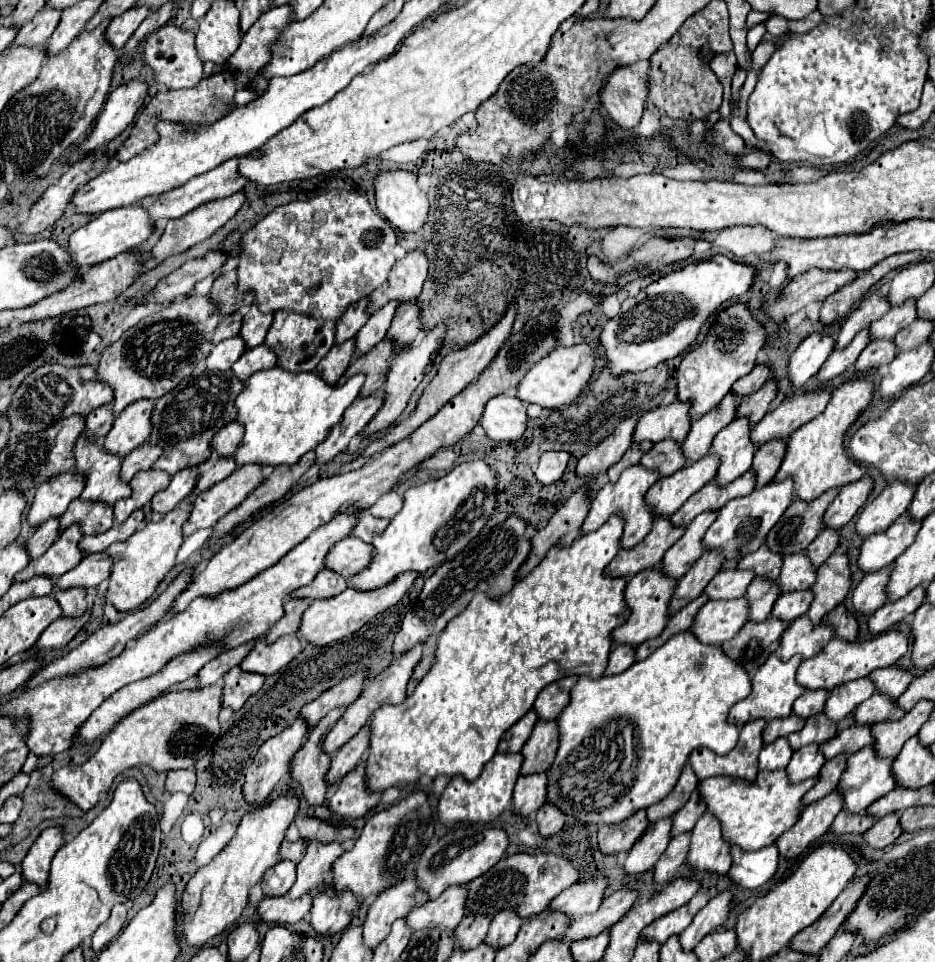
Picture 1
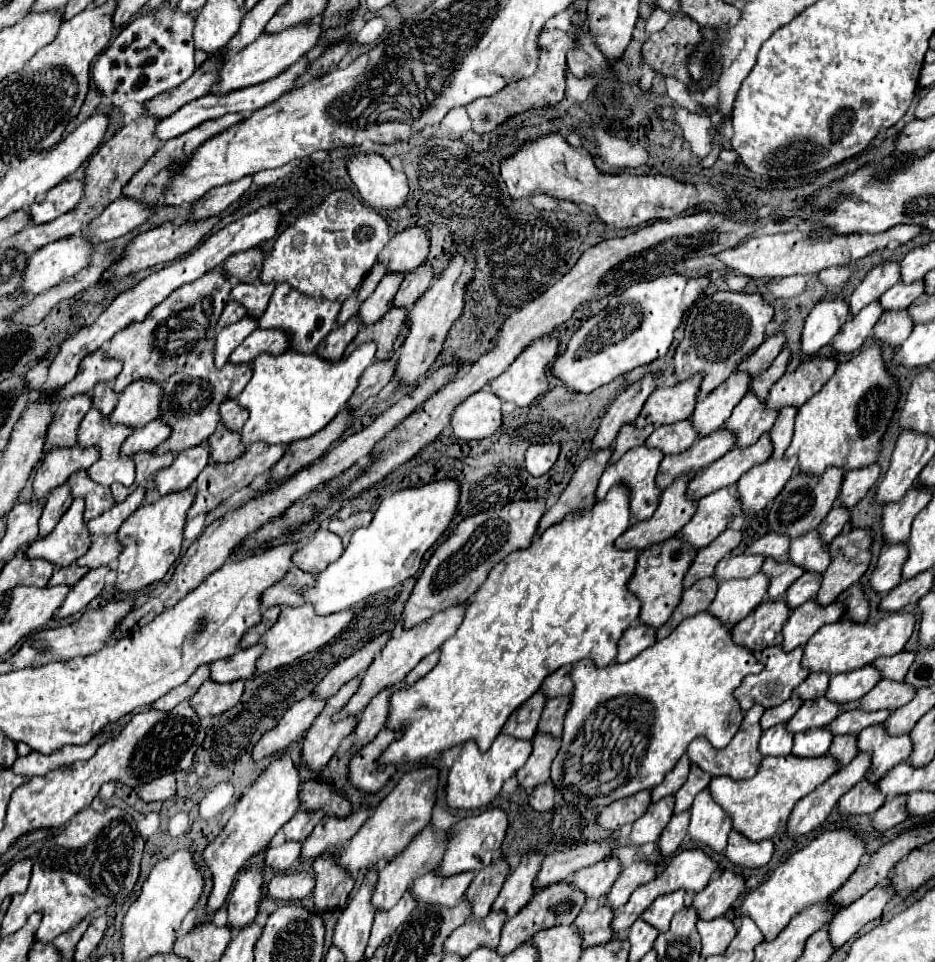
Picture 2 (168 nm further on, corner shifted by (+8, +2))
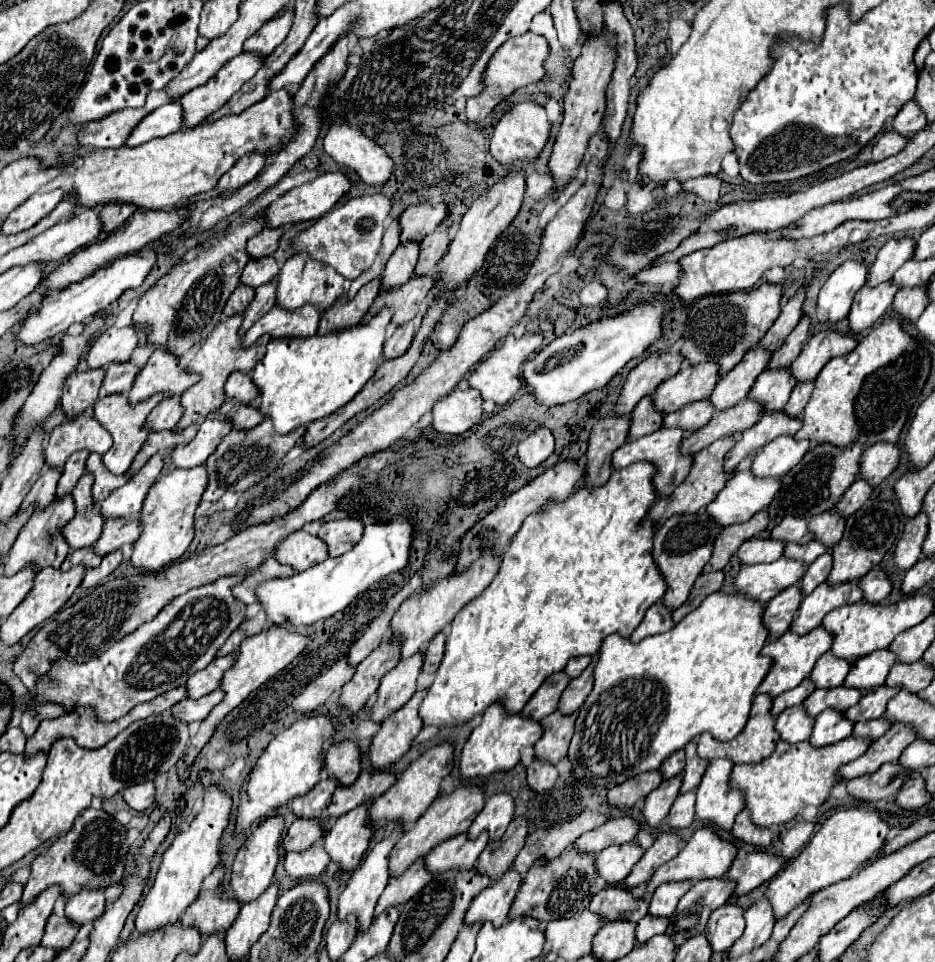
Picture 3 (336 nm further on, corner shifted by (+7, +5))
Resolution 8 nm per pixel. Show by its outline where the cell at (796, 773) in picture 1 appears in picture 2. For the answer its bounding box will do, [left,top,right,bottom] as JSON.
[793,729,833,757]

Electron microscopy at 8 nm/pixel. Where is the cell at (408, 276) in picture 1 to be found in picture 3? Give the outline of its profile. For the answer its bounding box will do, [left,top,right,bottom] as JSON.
[400,206,448,242]

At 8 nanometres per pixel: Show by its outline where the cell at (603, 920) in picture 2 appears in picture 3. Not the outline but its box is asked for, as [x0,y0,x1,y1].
[588,886,648,924]

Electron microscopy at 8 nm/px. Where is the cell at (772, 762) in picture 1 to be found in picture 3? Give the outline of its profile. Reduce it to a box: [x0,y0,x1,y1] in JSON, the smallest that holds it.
[776,706,812,744]

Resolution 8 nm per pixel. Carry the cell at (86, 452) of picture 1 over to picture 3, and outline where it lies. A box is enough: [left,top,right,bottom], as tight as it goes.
[94,394,162,474]

